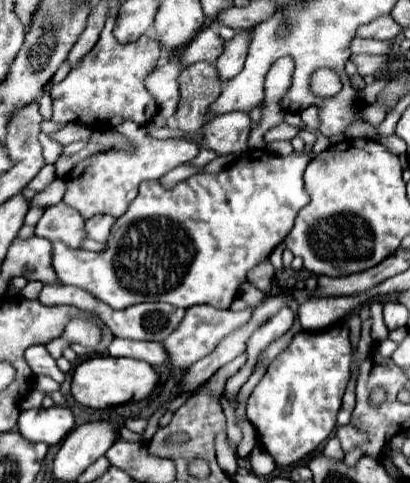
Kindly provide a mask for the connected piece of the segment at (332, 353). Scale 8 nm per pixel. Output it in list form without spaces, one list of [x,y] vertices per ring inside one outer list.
[[[336,325],[334,329],[324,329],[320,333],[300,331],[294,335],[290,345],[270,363],[264,379],[254,387],[252,395],[248,397],[248,421],[256,427],[262,447],[274,457],[278,467],[292,465],[308,457],[334,431],[342,395],[350,379],[350,359],[352,347],[346,325]]]

